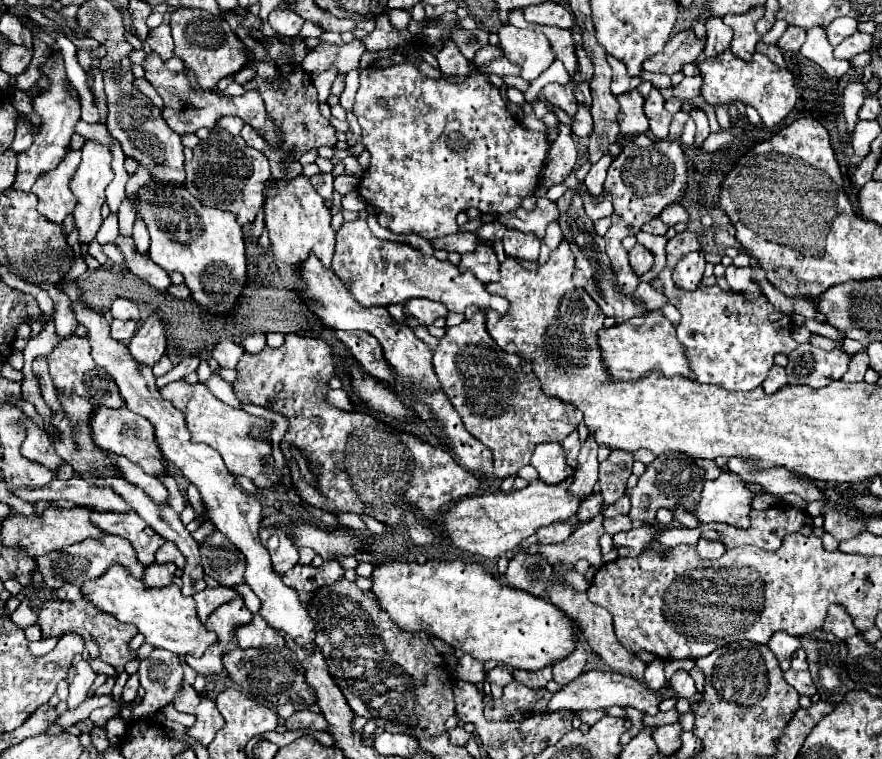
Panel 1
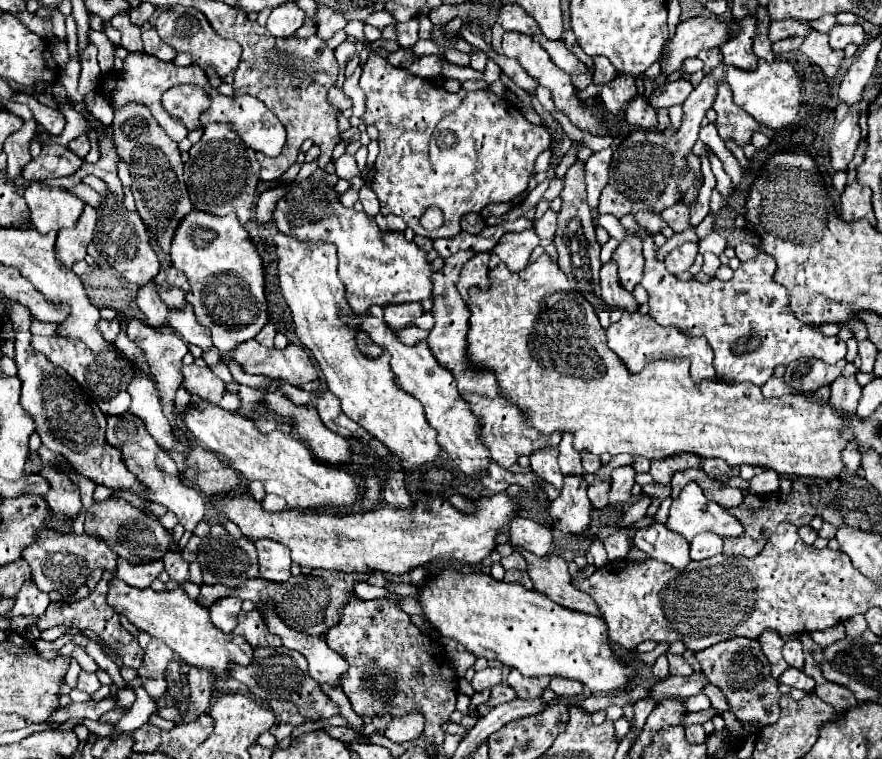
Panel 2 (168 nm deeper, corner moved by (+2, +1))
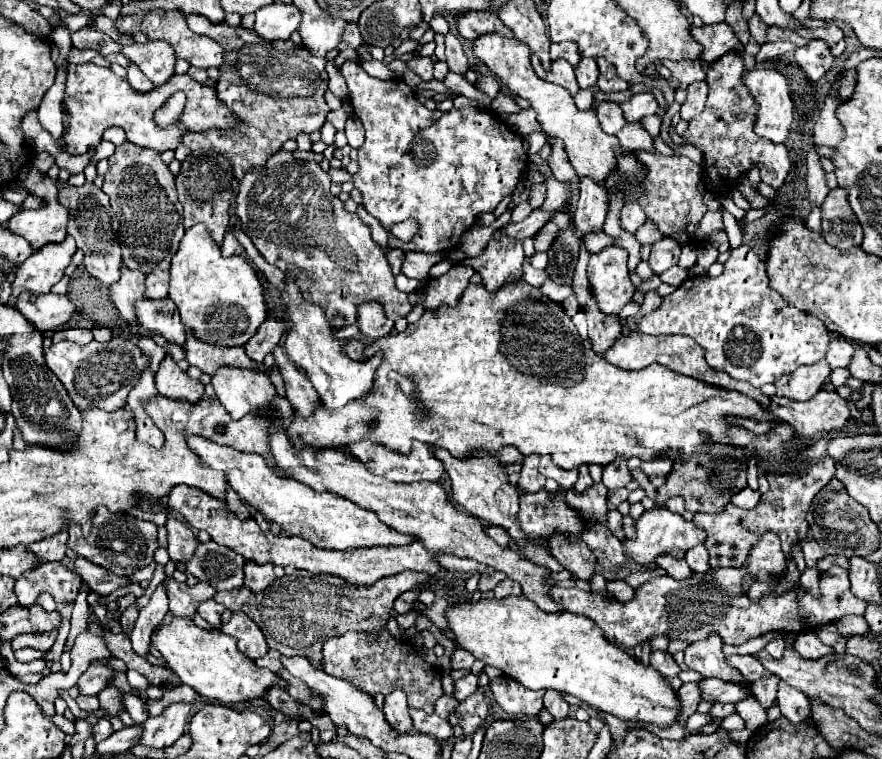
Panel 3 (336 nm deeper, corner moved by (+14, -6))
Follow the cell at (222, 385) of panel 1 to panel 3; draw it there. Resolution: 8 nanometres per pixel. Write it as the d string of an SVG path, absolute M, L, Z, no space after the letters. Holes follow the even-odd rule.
M169 354L165 356L165 360L161 360L161 366L155 376L155 386L161 396L173 398L173 400L197 402L205 394L203 384L187 376L187 372L183 372Z

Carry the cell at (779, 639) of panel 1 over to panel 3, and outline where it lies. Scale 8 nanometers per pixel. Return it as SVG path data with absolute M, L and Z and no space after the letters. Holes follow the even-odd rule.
M747 654L747 656L729 656L727 664L737 668L741 672L741 676L745 680L749 680L749 682L755 682L759 678L769 678L771 676L771 672L765 670L763 664L755 656L751 656L751 654Z

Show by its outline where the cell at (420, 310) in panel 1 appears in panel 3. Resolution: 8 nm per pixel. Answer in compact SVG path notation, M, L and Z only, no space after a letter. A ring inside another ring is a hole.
M365 302L357 306L357 326L359 332L369 340L389 336L393 330L393 322L385 316L381 304L377 302Z

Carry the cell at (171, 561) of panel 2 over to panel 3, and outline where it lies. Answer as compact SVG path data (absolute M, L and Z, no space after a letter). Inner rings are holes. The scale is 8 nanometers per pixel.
M173 578L165 580L165 590L169 592L169 610L173 612L173 616L195 616L197 606L215 596L215 588L207 582L199 582L193 588L189 588L187 584L179 584Z

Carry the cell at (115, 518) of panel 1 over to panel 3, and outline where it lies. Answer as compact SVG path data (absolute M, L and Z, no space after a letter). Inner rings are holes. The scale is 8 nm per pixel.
M107 508L97 510L91 534L87 538L83 538L79 526L71 526L67 532L69 532L67 546L75 554L87 558L97 566L107 568L117 576L131 576L139 568L149 566L153 562L153 554L157 548L157 526L153 522L135 518L131 514L121 514L121 512L113 514Z

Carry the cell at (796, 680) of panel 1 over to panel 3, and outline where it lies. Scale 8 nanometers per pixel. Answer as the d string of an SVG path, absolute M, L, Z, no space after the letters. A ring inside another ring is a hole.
M785 682L779 684L777 704L781 708L781 714L791 724L801 724L801 722L807 722L807 720L813 718L811 716L811 702L809 702L809 698L801 690L797 690L797 688L793 688L793 686L785 684Z

